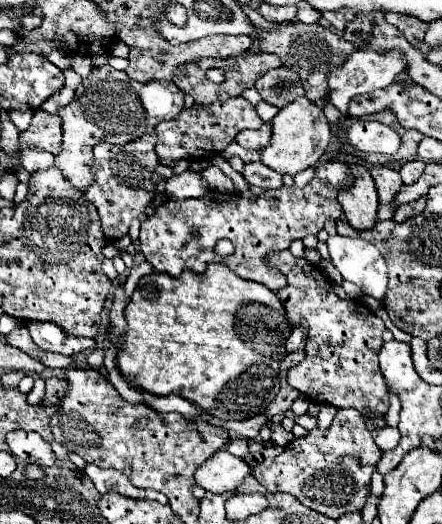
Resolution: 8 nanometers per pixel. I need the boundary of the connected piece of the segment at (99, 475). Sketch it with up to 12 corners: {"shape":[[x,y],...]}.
{"shape":[[87,465],[85,473],[105,495],[119,491],[133,499],[167,503],[163,493],[139,489],[121,471]]}

